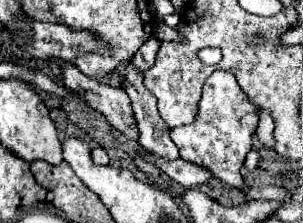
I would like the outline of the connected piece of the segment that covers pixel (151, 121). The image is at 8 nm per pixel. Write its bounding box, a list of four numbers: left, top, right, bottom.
[120,61,180,159]

